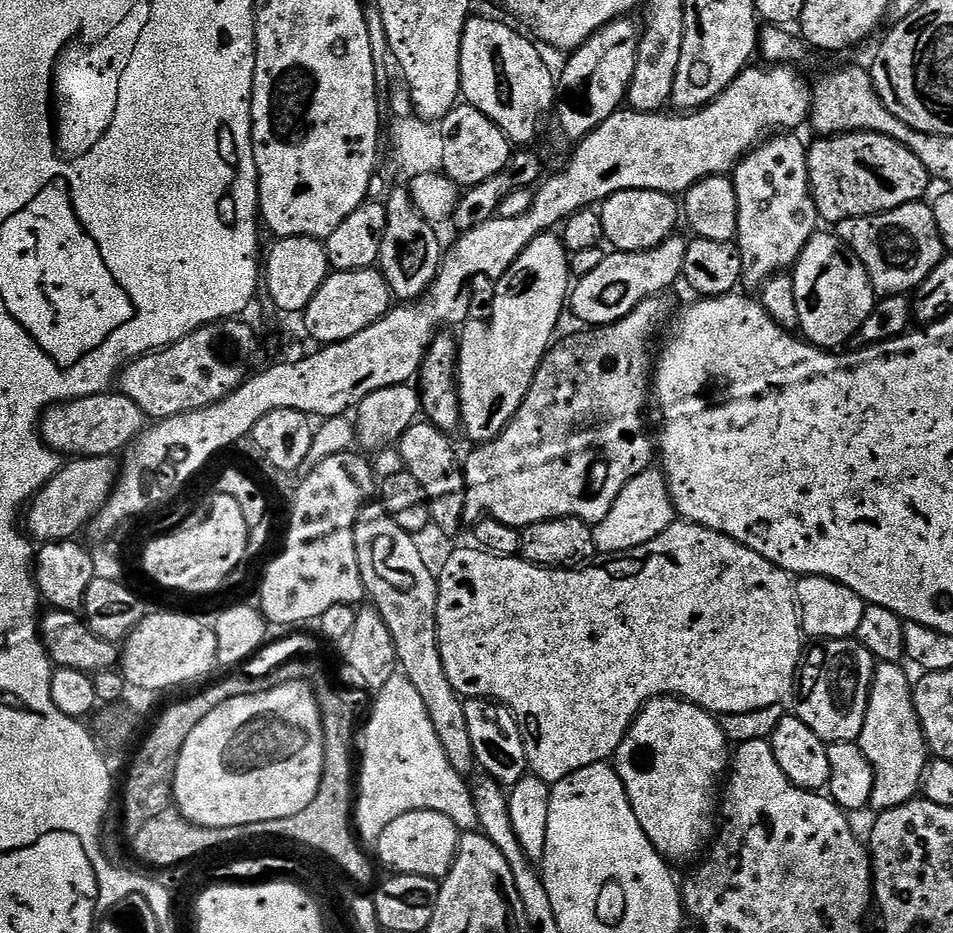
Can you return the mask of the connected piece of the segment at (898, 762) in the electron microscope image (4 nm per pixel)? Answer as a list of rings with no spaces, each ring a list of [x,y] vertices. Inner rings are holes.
[[[877,663],[876,673],[872,676],[872,689],[868,695],[862,734],[858,741],[873,770],[871,807],[876,808],[877,813],[917,799],[930,763],[928,746],[924,743],[924,731],[918,722],[918,714],[912,701],[913,685],[910,680],[908,684],[908,676],[900,667],[899,663]]]

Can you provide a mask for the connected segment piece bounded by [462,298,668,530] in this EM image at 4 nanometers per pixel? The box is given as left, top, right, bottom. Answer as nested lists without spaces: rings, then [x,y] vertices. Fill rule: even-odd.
[[[649,298],[643,300],[639,306],[626,318],[622,318],[613,324],[593,327],[591,330],[576,332],[568,336],[564,341],[553,343],[544,355],[544,361],[540,363],[540,369],[534,374],[534,382],[514,418],[504,428],[498,438],[494,438],[489,444],[481,444],[463,461],[464,481],[466,482],[466,506],[464,507],[464,519],[468,522],[475,522],[481,518],[497,520],[511,528],[521,530],[537,524],[543,520],[553,520],[563,516],[577,516],[588,524],[595,526],[610,514],[610,506],[614,506],[614,498],[638,474],[649,471],[654,464],[654,436],[648,433],[648,424],[644,421],[644,407],[650,404],[650,377],[654,372],[654,348],[652,352],[652,339],[656,336],[656,327],[664,320],[668,308],[663,304],[663,299]]]

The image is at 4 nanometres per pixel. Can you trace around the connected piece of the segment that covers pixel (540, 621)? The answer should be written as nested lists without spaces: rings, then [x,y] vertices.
[[[673,522],[666,530],[662,530],[662,534],[658,534],[658,538],[650,538],[650,542],[646,542],[642,546],[634,546],[634,550],[617,552],[601,559],[599,562],[592,562],[587,566],[578,568],[541,568],[540,565],[531,564],[520,556],[495,556],[494,553],[485,552],[479,546],[471,547],[460,548],[457,552],[450,553],[448,561],[444,564],[444,569],[439,569],[438,572],[440,589],[438,590],[438,606],[436,607],[436,637],[438,638],[438,650],[442,658],[442,666],[446,670],[446,678],[450,678],[450,686],[454,686],[454,690],[461,698],[493,699],[504,704],[512,711],[522,732],[522,742],[526,746],[529,769],[550,786],[557,784],[564,776],[574,774],[586,766],[611,761],[615,757],[622,738],[628,733],[628,727],[636,720],[636,715],[640,712],[640,709],[649,700],[656,699],[657,696],[674,696],[681,700],[688,700],[691,704],[697,704],[699,708],[705,708],[717,717],[730,714],[746,714],[748,711],[762,710],[763,707],[774,706],[787,701],[788,691],[791,690],[792,683],[796,680],[796,667],[800,664],[800,640],[802,641],[800,613],[796,607],[796,590],[793,577],[789,573],[783,572],[778,566],[774,566],[774,562],[762,558],[762,554],[754,554],[754,550],[734,542],[734,538],[730,538],[718,530],[710,530],[706,526],[698,526],[687,522]]]

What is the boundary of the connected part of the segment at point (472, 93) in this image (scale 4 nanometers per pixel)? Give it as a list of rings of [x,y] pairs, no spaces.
[[[475,16],[465,20],[462,30],[460,95],[473,108],[486,114],[486,118],[490,118],[490,122],[494,122],[494,126],[498,126],[498,130],[502,130],[502,134],[507,136],[513,145],[531,145],[528,143],[536,136],[536,120],[542,119],[548,111],[551,113],[555,109],[557,77],[548,69],[543,54],[539,52],[541,49],[523,31],[517,30],[511,23],[508,25],[500,20]]]

